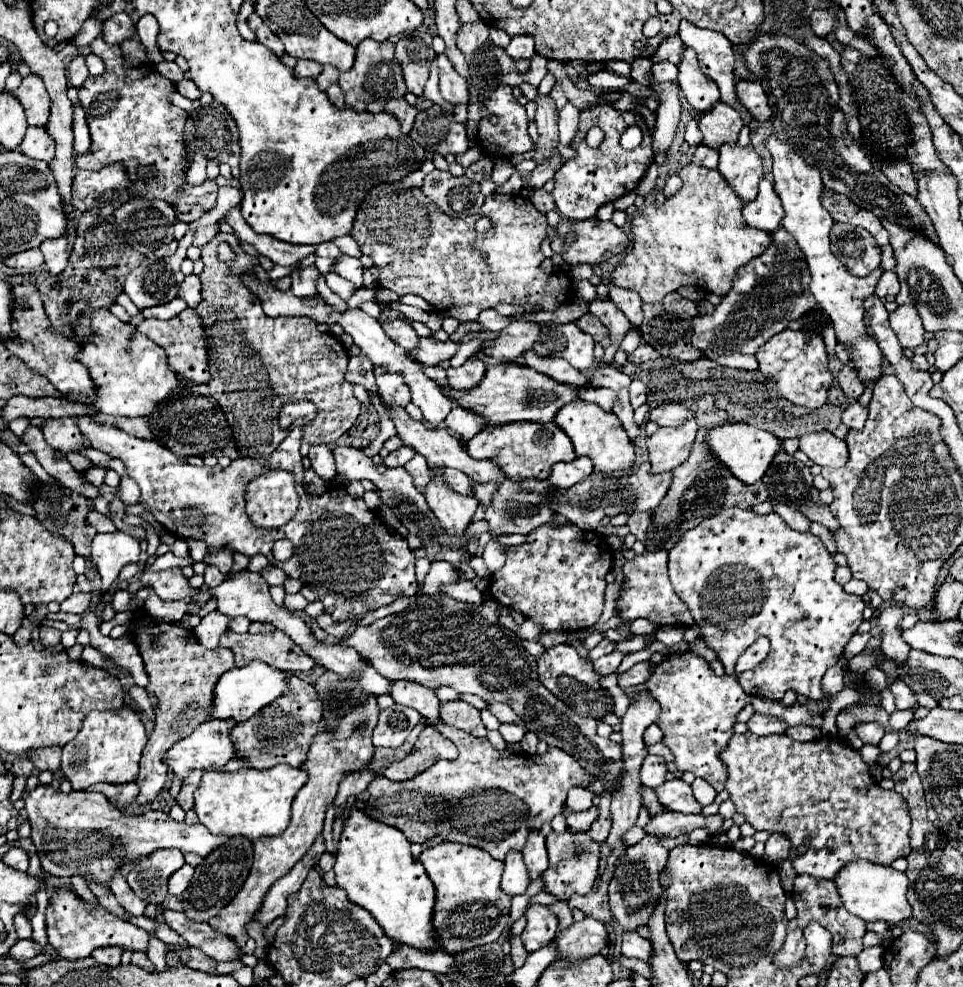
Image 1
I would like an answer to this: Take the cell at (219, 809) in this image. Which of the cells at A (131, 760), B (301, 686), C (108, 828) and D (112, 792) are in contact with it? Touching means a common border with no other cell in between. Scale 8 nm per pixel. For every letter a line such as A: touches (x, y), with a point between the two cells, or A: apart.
A: apart
B: touches (275, 764)
C: touches (220, 834)
D: apart

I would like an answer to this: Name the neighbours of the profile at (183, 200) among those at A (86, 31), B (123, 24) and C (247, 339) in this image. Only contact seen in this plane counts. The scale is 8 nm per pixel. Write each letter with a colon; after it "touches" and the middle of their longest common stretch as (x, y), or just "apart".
A: touches (94, 39)
B: touches (108, 41)
C: apart

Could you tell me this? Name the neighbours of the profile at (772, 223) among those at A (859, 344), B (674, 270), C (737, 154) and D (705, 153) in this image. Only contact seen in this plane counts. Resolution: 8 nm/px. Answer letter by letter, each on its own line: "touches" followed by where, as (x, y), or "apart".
A: touches (780, 201)
B: touches (752, 225)
C: touches (757, 191)
D: apart

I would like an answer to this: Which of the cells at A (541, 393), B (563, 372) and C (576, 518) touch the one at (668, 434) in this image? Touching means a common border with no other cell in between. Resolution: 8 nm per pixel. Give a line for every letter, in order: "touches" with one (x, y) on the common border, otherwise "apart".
A: apart
B: apart
C: touches (656, 473)

